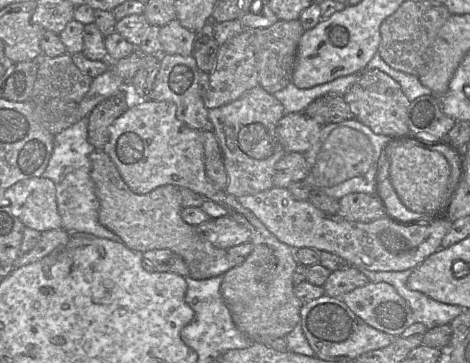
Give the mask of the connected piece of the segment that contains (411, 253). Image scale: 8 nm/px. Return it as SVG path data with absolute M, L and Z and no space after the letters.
M280 187L238 197L238 202L251 211L279 241L293 250L307 247L327 251L343 258L350 266L370 271L415 268L440 249L443 237L453 224L449 213L426 226L403 227L384 217L367 223L349 221L338 214L323 213L308 200L295 200L287 188Z

